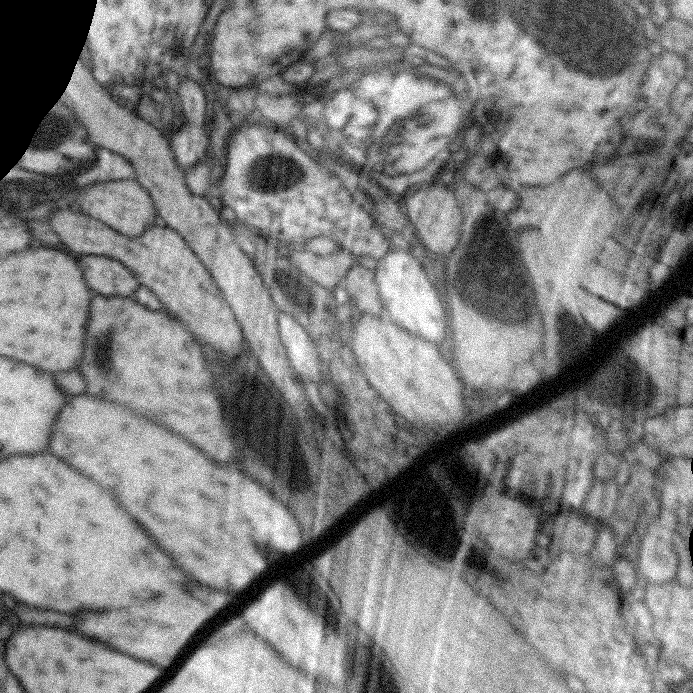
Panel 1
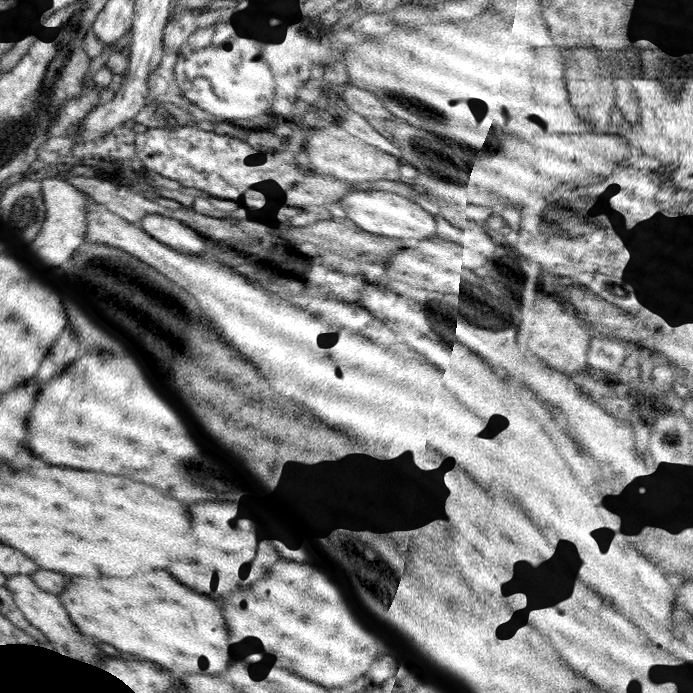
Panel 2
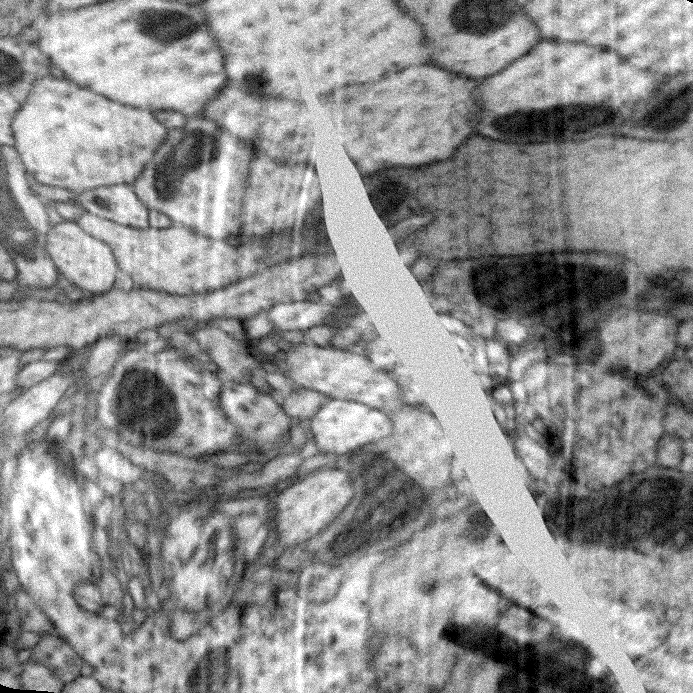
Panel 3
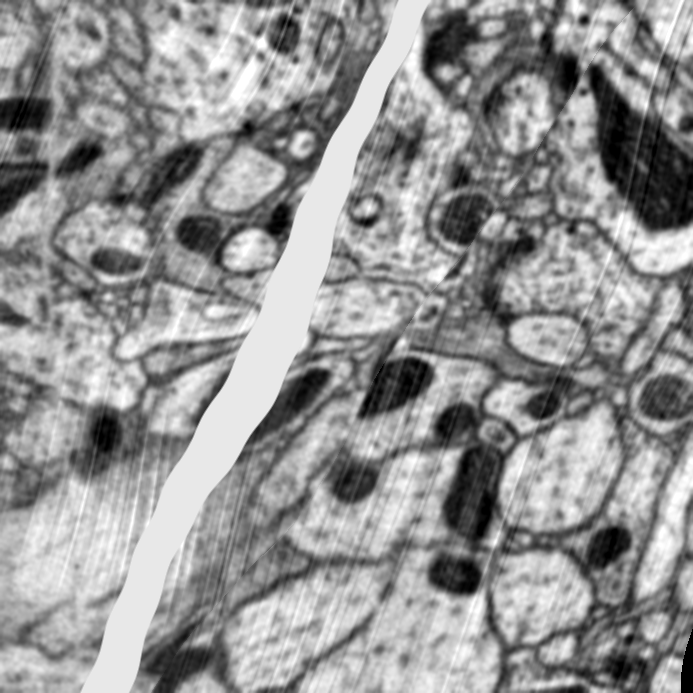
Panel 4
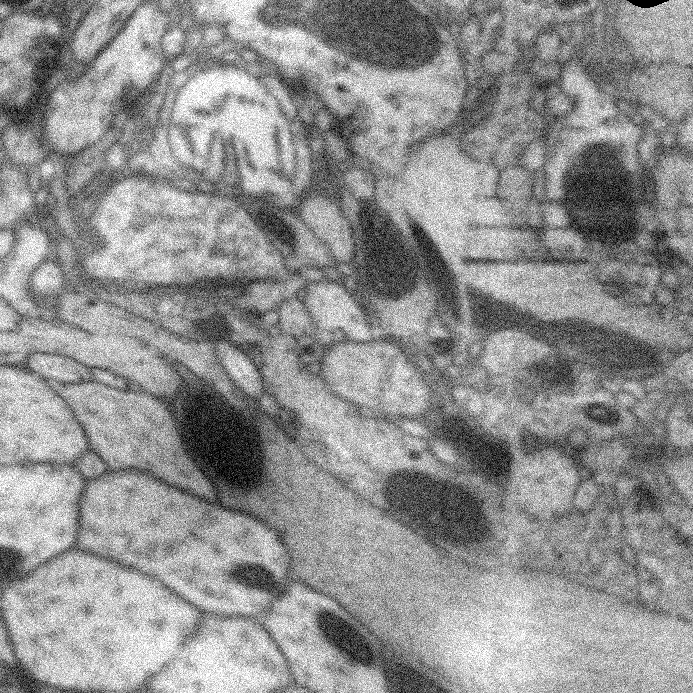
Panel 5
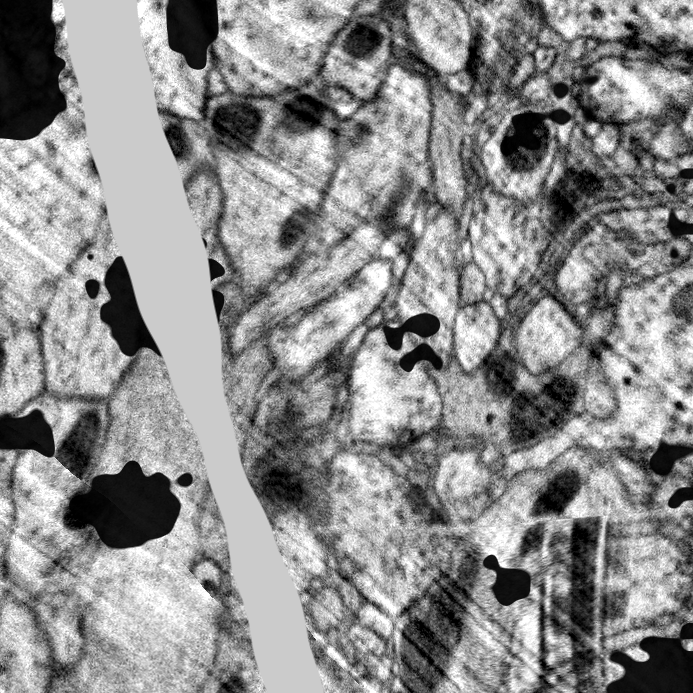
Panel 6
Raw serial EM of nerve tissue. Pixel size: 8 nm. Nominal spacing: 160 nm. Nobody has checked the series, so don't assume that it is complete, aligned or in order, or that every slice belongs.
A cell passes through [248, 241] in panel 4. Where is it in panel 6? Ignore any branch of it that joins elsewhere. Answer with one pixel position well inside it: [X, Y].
[476, 330]

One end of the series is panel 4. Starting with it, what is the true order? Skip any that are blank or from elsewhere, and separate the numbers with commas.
4, 6, 3, 1, 5, 2

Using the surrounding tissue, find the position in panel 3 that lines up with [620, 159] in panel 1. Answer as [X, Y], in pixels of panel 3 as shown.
[376, 679]

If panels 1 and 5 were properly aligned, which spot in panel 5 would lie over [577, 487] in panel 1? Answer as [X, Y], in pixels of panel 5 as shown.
[595, 427]

